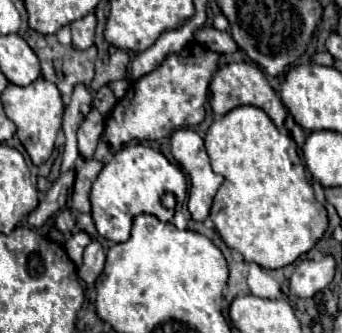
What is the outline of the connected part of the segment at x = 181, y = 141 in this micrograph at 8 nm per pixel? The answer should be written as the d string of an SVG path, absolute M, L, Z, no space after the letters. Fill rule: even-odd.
M177 129L171 135L171 151L175 161L191 179L189 211L195 221L203 221L209 215L211 201L223 183L223 177L213 173L203 139L191 129Z

